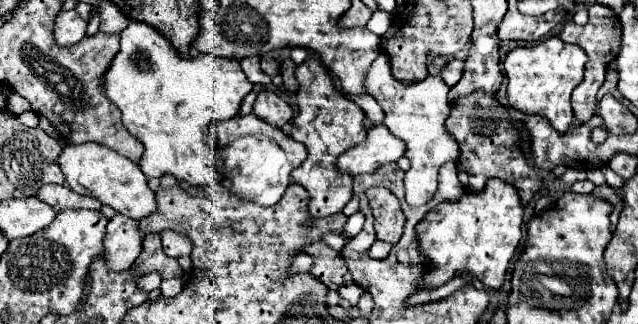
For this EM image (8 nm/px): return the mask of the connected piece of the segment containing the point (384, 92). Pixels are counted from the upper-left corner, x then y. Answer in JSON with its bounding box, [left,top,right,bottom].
[366,52,460,206]

